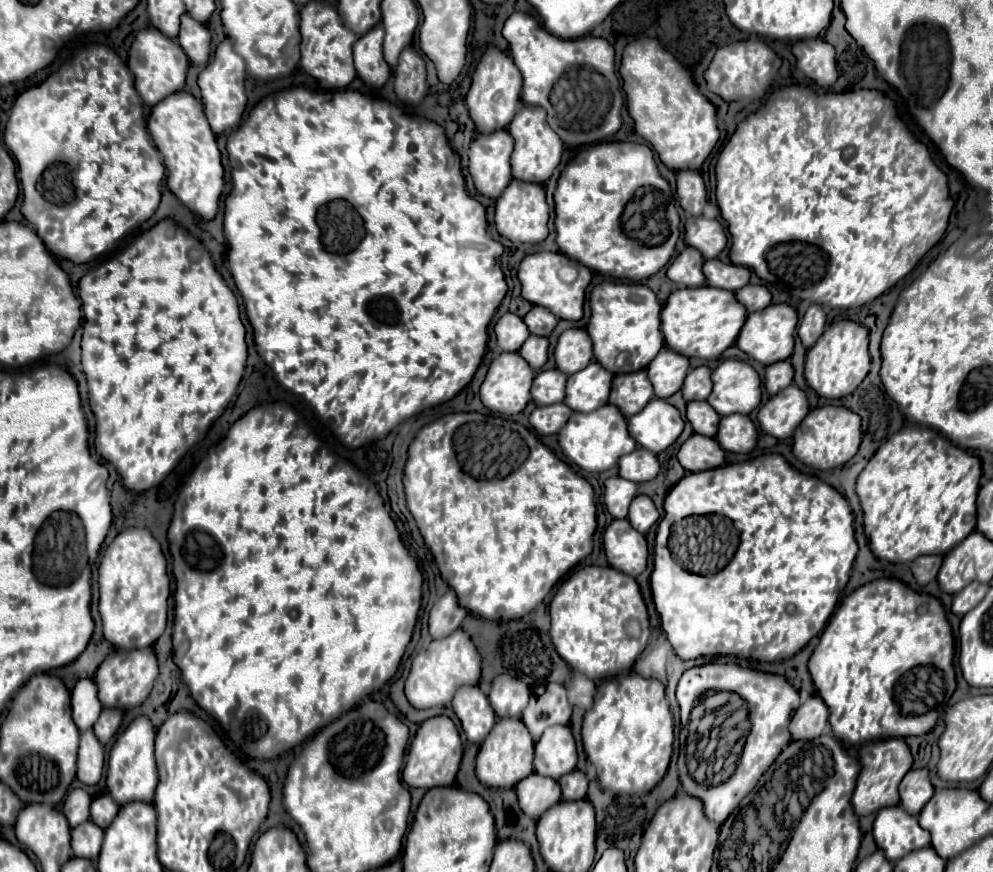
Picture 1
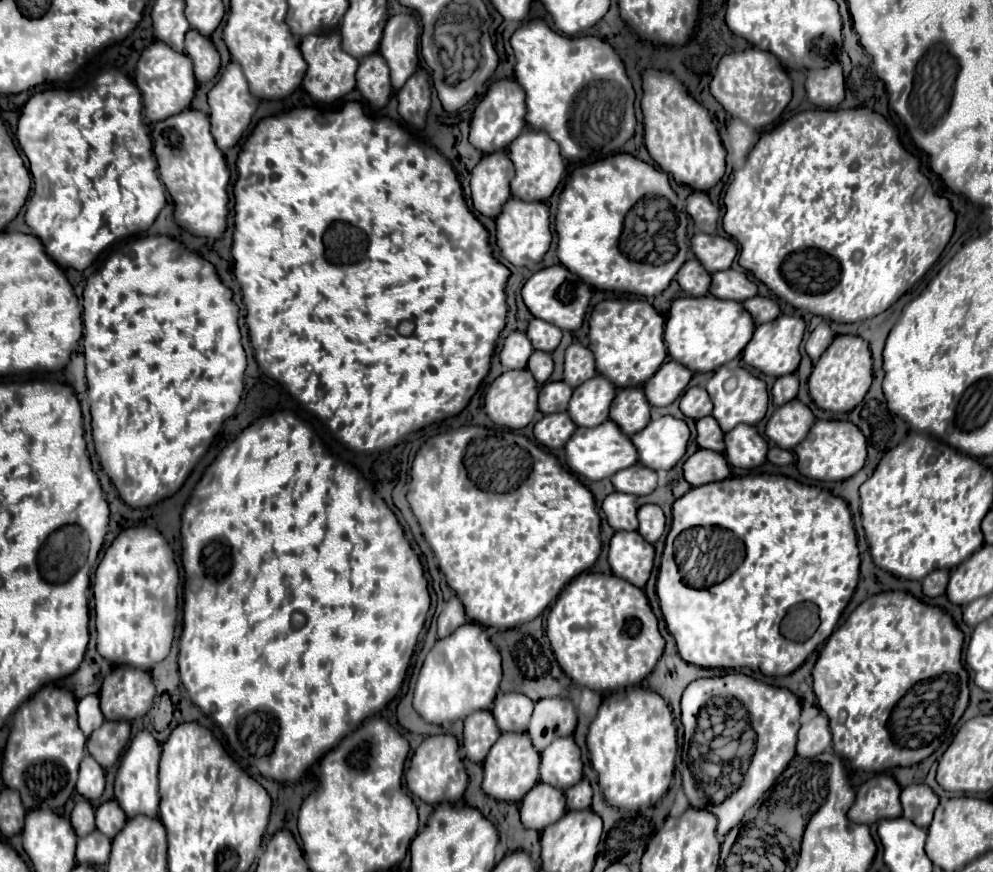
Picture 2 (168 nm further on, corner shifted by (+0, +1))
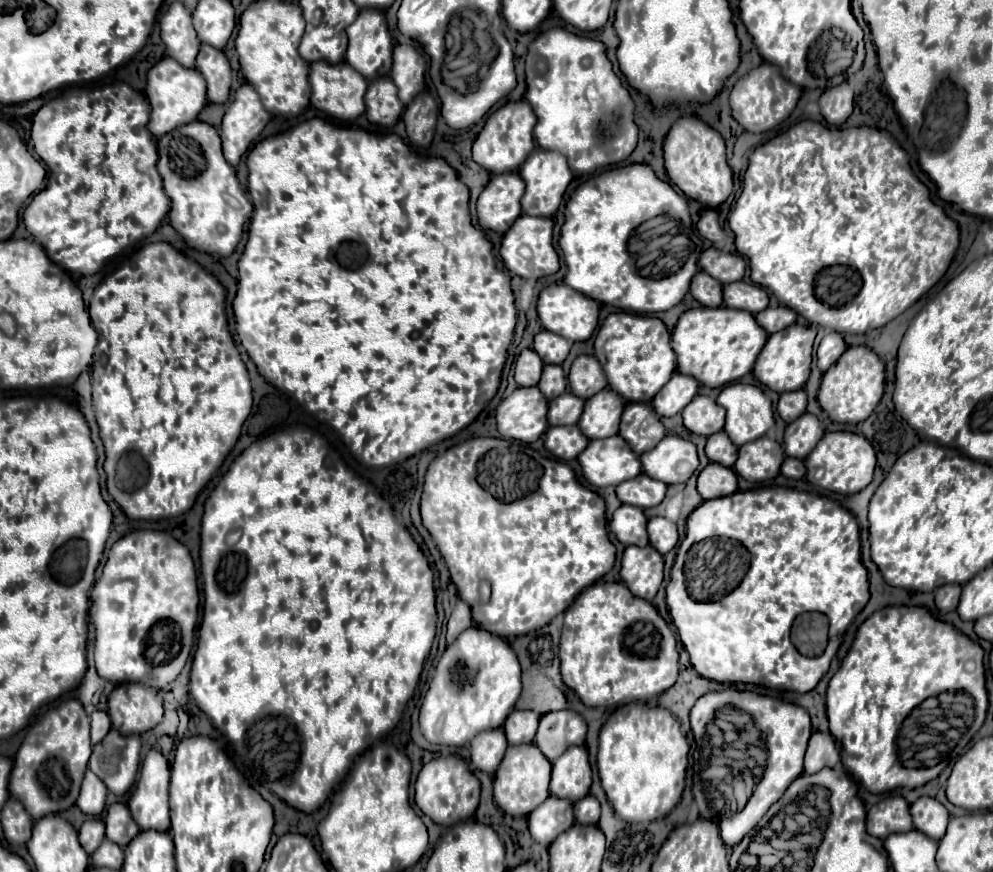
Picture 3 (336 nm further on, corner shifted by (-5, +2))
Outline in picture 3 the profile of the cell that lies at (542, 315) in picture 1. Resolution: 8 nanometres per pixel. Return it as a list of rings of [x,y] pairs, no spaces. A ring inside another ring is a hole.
[[[541,330],[535,336],[533,350],[541,356],[543,364],[563,364],[563,360],[569,356],[571,342],[561,338],[561,336],[557,336],[557,334],[553,334],[553,332]]]

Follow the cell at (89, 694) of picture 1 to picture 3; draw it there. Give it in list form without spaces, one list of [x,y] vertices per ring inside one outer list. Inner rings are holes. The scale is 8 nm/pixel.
[[[93,712],[91,714],[91,744],[99,744],[107,732],[111,730],[111,720],[107,716],[107,712]]]

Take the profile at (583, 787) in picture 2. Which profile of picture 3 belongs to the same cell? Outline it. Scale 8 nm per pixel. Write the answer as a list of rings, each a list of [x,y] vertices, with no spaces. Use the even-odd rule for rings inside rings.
[[[589,794],[589,796],[581,798],[581,802],[575,802],[573,808],[575,808],[575,814],[577,814],[577,824],[583,824],[583,826],[597,824],[599,814],[601,814],[601,806],[599,806],[597,798],[593,798]]]

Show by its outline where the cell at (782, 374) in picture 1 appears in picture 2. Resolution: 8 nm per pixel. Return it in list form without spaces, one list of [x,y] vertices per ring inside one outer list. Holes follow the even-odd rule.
[[[788,373],[776,379],[772,387],[772,399],[776,405],[784,405],[788,399],[794,399],[798,393],[798,377],[796,373]]]

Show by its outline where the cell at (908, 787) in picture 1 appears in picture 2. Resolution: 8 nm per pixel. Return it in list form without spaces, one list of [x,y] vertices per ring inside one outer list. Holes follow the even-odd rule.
[[[914,783],[902,789],[900,801],[902,801],[902,817],[912,819],[912,823],[926,829],[928,823],[932,821],[938,795],[926,783]]]

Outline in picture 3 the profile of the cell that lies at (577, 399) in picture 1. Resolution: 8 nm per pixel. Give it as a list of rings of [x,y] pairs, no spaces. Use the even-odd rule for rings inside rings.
[[[605,388],[601,394],[595,394],[585,402],[585,410],[579,420],[581,432],[589,440],[601,440],[617,436],[619,432],[619,420],[625,408],[625,400],[619,394],[613,394],[613,390]]]

